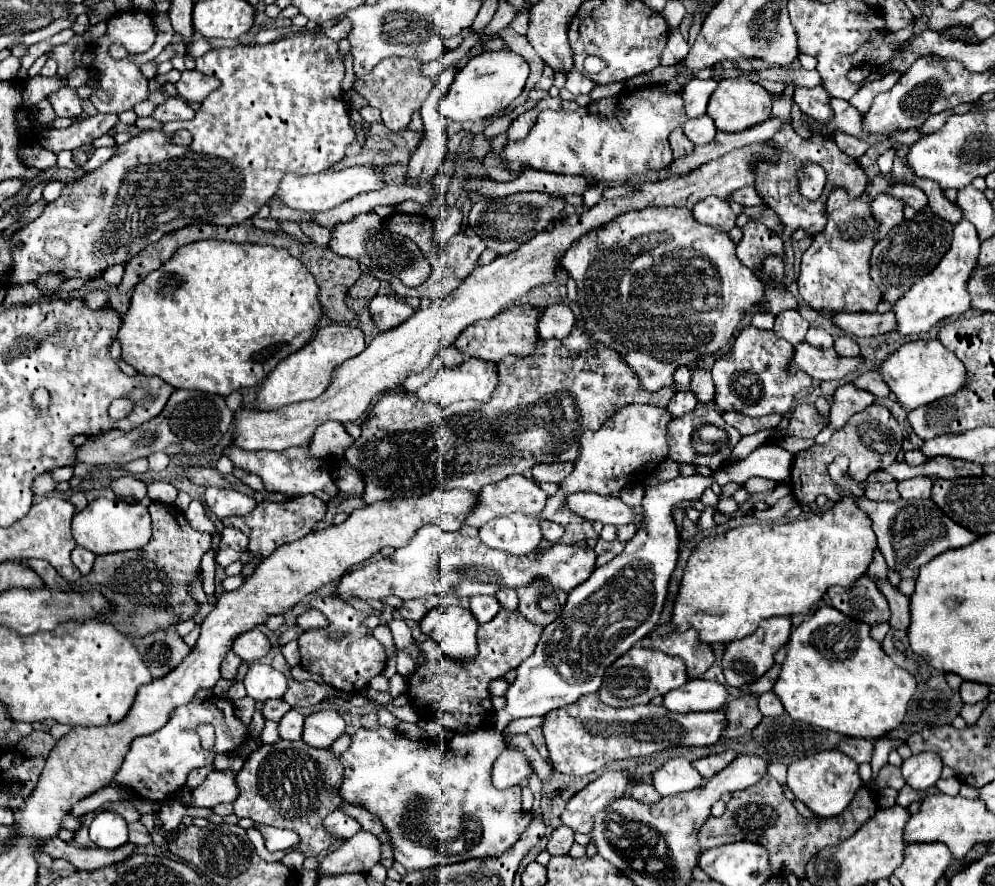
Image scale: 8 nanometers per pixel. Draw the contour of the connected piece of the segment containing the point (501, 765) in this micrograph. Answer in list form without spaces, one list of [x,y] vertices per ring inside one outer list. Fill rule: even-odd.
[[[506,748],[494,762],[492,768],[492,784],[500,790],[520,784],[520,780],[532,774],[532,766],[524,752],[516,748]]]

